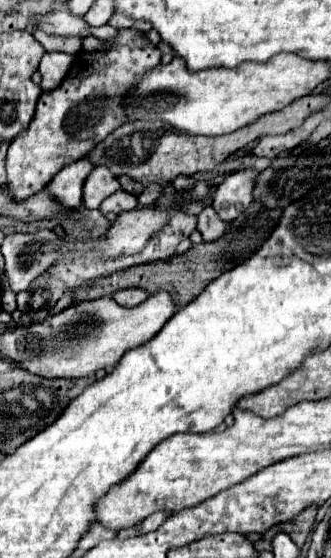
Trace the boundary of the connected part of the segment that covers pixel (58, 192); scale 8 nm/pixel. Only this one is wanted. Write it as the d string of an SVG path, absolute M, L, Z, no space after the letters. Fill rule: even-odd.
M79 159L67 167L63 167L53 181L47 185L45 191L49 191L59 203L63 203L69 209L79 209L83 203L83 183L87 179L87 175L91 173L93 165L91 161Z

